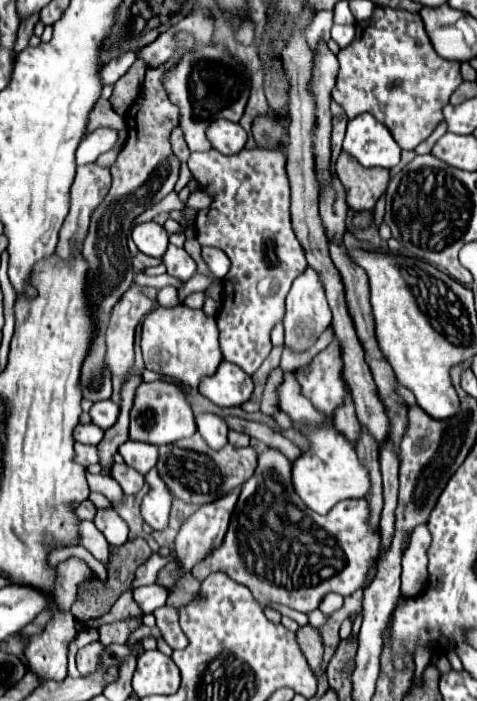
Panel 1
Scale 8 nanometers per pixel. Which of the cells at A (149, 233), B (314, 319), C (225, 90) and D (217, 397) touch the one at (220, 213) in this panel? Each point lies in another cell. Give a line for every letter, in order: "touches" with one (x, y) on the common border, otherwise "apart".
A: apart
B: touches (288, 293)
C: touches (201, 151)
D: touches (238, 366)

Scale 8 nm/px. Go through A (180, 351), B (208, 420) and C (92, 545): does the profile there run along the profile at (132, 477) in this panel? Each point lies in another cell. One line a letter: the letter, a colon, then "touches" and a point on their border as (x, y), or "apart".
A: apart
B: apart
C: apart

